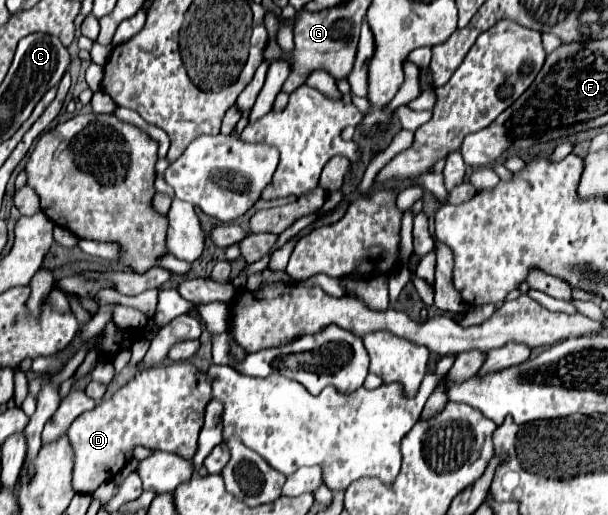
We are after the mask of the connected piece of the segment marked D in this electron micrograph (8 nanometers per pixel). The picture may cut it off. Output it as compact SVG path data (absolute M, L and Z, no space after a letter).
M166 363L136 373L108 401L82 413L68 429L74 451L72 487L76 493L92 493L130 461L134 445L194 457L198 433L204 423L204 409L210 401L210 379L192 363Z

